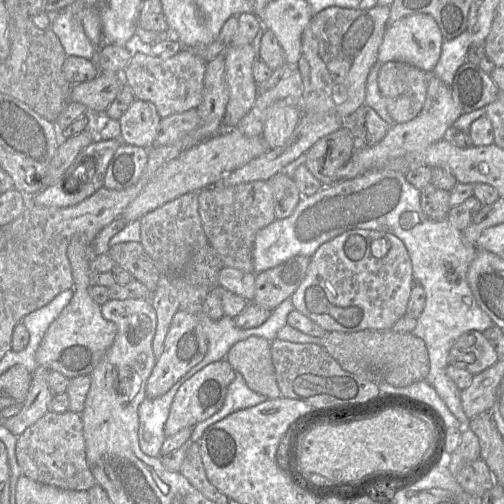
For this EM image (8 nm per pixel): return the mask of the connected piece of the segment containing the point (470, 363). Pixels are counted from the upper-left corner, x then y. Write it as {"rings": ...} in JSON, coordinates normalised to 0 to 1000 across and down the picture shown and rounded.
{"rings":[[[935,655],[907,671],[889,704],[889,724],[944,744],[978,726],[990,708],[956,659]]]}

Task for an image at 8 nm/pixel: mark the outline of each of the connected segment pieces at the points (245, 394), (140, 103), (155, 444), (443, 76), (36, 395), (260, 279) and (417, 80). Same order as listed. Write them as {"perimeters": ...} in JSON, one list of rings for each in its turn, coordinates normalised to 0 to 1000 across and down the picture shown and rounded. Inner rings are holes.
{"perimeters":[[[[468,740],[464,754],[450,770],[438,812],[419,827],[389,841],[381,851],[377,873],[383,879],[391,879],[407,853],[421,841],[444,831],[462,817],[508,806],[528,794],[532,794],[528,786],[500,776],[490,766],[482,746],[476,740]]],[[[268,196],[234,240],[236,276],[246,286],[298,294],[306,288],[319,230],[302,202]]],[[[363,746],[321,786],[308,792],[288,790],[276,804],[274,877],[278,893],[292,905],[317,907],[317,891],[329,871],[325,843],[361,752]]],[[[923,60],[897,79],[881,79],[875,109],[859,145],[883,169],[895,173],[907,139],[927,123],[925,111],[933,93],[933,67]]],[[[75,724],[63,738],[63,758],[56,784],[34,821],[6,831],[6,841],[24,861],[38,865],[54,847],[79,831],[93,815],[105,788],[95,764],[99,734]]],[[[583,508],[548,530],[508,542],[504,591],[498,601],[542,617],[593,569],[615,512]]],[[[798,123],[760,125],[750,173],[784,246],[821,236],[837,218],[849,173],[849,147]]]]}

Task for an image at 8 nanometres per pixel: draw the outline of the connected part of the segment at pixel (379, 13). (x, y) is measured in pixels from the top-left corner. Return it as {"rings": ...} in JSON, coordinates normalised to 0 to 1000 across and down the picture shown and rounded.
{"rings":[[[746,10],[728,20],[653,14],[617,36],[599,67],[597,111],[591,121],[601,165],[597,226],[647,222],[665,224],[687,236],[722,206],[728,153],[750,121],[750,99],[772,32],[772,12]]]}

